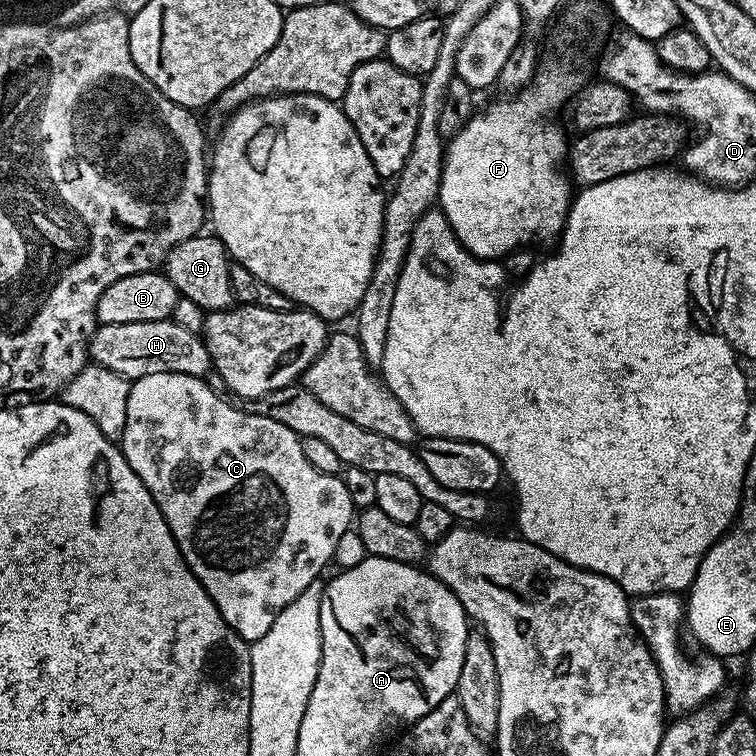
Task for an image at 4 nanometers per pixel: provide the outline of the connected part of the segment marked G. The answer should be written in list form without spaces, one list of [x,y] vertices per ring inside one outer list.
[[[197,234],[174,246],[165,256],[162,270],[181,297],[196,302],[205,313],[233,307],[234,293],[229,278],[231,261],[223,242],[214,234]]]

